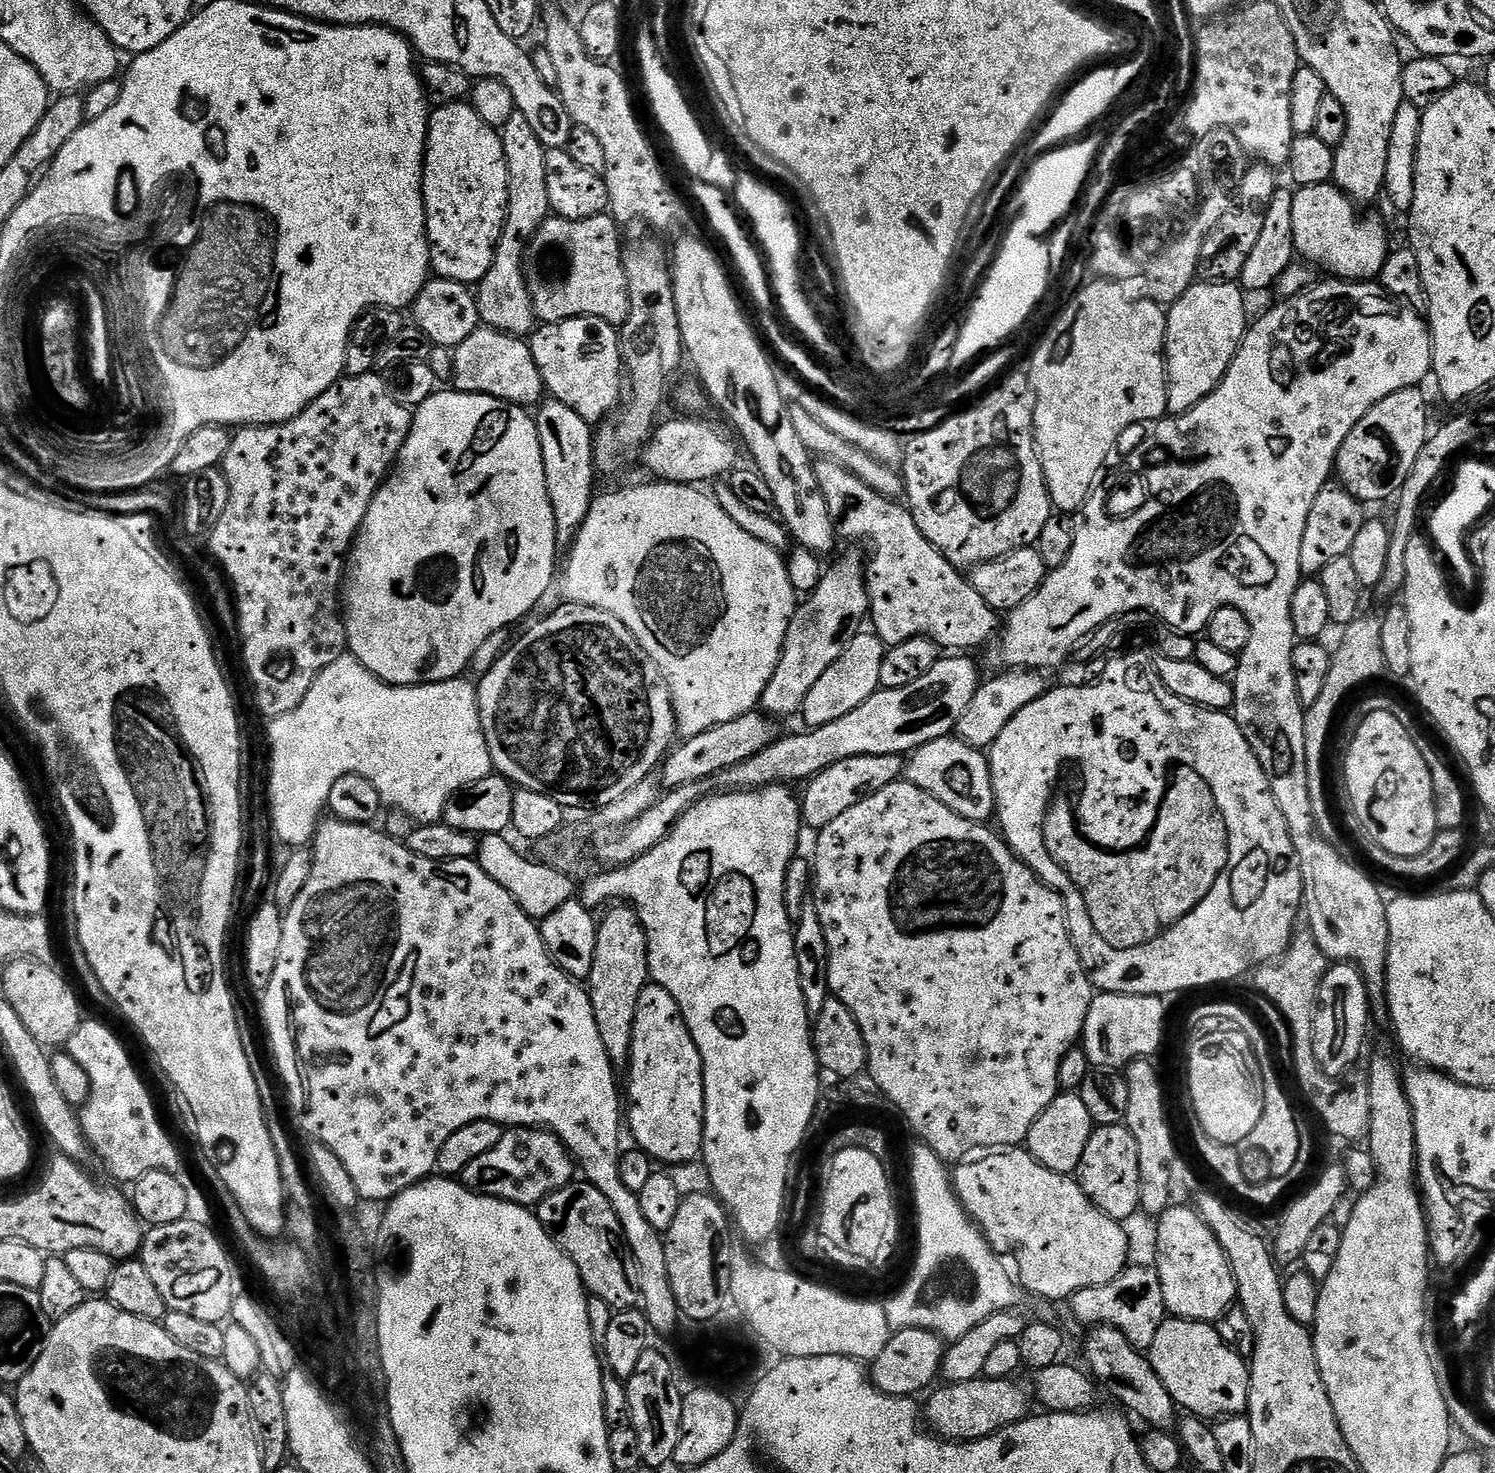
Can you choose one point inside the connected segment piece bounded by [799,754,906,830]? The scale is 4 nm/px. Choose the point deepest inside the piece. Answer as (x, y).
(832, 791)

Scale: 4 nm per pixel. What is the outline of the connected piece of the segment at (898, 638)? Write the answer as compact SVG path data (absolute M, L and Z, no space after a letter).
M817 459L816 481L822 490L822 498L826 498L826 506L830 510L830 518L836 523L837 533L848 540L857 540L866 549L866 579L868 582L868 606L870 609L871 627L876 637L888 648L898 646L910 638L929 636L944 650L972 650L979 644L995 637L998 632L998 616L992 607L974 590L971 579L946 559L930 541L918 530L912 513L903 503L878 494L862 482L862 478L854 478L846 466L838 466L833 460Z

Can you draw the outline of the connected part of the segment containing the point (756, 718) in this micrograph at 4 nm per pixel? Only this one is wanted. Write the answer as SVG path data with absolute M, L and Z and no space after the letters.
M757 710L742 714L742 718L733 718L731 722L722 722L722 726L714 726L697 736L687 737L680 742L684 744L677 743L669 751L658 776L659 783L665 789L686 786L699 780L714 778L722 770L746 762L746 758L754 758L754 754L766 750L766 746L780 739L782 729L776 724L779 723L773 717Z

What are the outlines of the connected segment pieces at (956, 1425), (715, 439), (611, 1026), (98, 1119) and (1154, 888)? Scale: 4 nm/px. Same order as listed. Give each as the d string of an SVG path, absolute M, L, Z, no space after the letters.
M981 1378L970 1382L948 1384L943 1386L944 1388L937 1387L931 1393L933 1396L928 1400L928 1408L926 1404L923 1409L923 1419L926 1421L927 1427L945 1442L985 1440L986 1437L993 1436L995 1432L1001 1432L1006 1426L1017 1424L1019 1420L1023 1420L1029 1415L1029 1389L1027 1387L1024 1389L1022 1385L1016 1383L1015 1379Z
M708 418L680 419L684 420L668 420L665 424L663 421L653 431L642 453L642 464L644 460L645 470L653 472L656 475L653 477L657 481L669 484L704 486L707 480L716 482L727 477L738 464L737 441L731 435L728 437L718 425L704 420Z
M624 902L615 906L617 908L610 909L604 917L599 917L594 966L588 975L586 987L594 1006L594 1022L598 1022L598 1034L602 1034L602 1046L606 1046L606 1054L612 1067L624 1070L627 1069L632 1055L638 998L642 998L642 990L650 983L650 945L648 932L642 926L635 908Z
M84 1018L68 1039L66 1051L90 1078L90 1098L78 1112L84 1136L94 1156L108 1167L109 1174L121 1180L116 1182L131 1186L142 1174L154 1170L179 1173L180 1152L168 1137L156 1113L156 1104L143 1078L136 1073L123 1042L102 1021Z
M1183 766L1171 773L1156 825L1141 847L1126 852L1110 852L1096 847L1080 831L1073 801L1071 804L1060 795L1048 805L1044 819L1044 841L1046 850L1050 850L1050 858L1054 858L1054 862L1066 870L1066 874L1070 874L1076 889L1082 898L1086 898L1086 910L1090 910L1094 930L1115 948L1142 946L1186 918L1186 914L1190 914L1194 906L1198 906L1198 902L1210 894L1214 882L1218 882L1228 865L1228 831L1222 810L1218 810L1218 802L1214 802L1214 794L1210 786L1206 786L1206 778L1202 778L1202 774L1193 768Z

